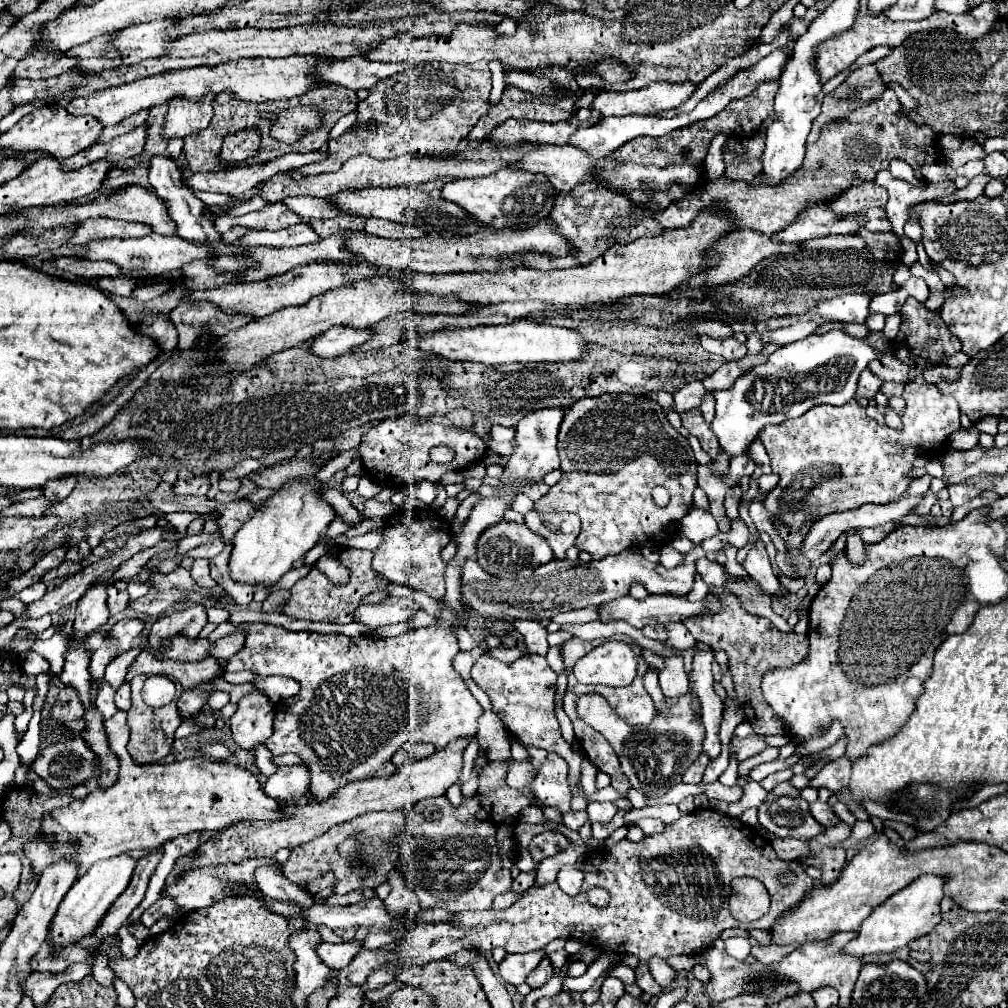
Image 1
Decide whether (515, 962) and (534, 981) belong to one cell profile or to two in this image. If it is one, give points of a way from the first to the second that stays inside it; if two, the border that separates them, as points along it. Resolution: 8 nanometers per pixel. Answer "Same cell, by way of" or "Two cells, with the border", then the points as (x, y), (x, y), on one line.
Two cells, with the border (526, 982), (528, 975), (540, 964), (540, 961), (542, 959), (545, 959), (547, 956)

